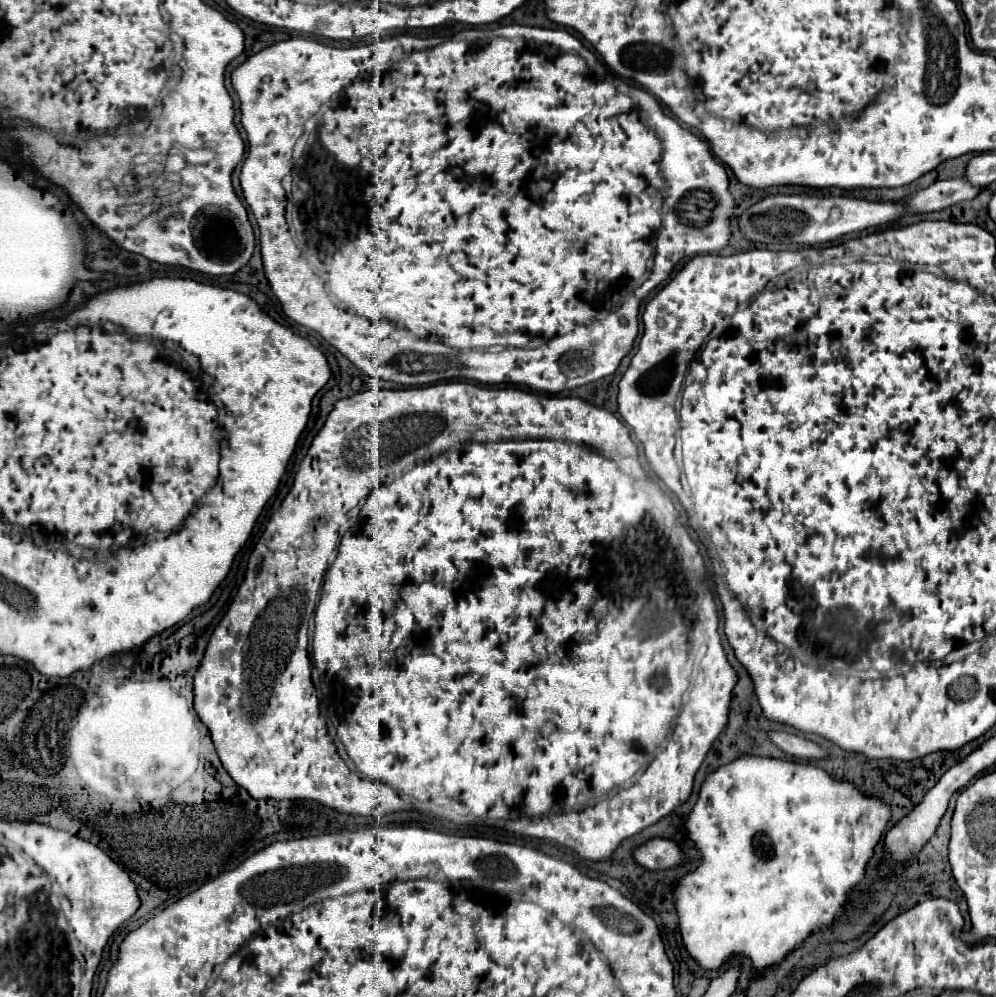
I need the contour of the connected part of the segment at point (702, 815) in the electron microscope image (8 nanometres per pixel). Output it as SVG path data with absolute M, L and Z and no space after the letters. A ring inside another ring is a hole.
M740 757L720 769L716 769L714 773L710 773L700 789L700 797L698 797L698 803L694 805L688 821L686 821L686 831L694 843L694 847L700 851L700 857L702 857L702 863L698 865L696 871L688 873L686 877L682 877L676 887L674 887L674 897L676 897L676 911L678 911L678 917L680 917L680 931L682 931L682 941L688 949L688 953L704 967L704 969L716 969L720 967L726 957L730 955L746 955L754 969L756 971L762 971L770 965L776 965L780 961L784 961L784 957L796 949L802 939L806 939L808 933L812 931L818 931L822 927L826 927L828 923L834 921L834 917L842 911L846 899L848 899L848 893L852 889L856 889L856 885L864 879L864 867L868 863L868 859L872 857L872 851L874 851L874 845L880 841L880 835L884 831L884 825L888 823L890 819L890 809L888 805L884 805L882 801L878 799L868 799L868 797L862 797L862 793L848 781L834 781L826 775L826 771L822 771L820 767L816 765L800 765L800 763L790 763L790 761L780 761L780 759L768 759L768 757ZM762 833L766 835L766 839L770 839L772 843L772 853L768 857L762 857L760 851L754 849L754 837ZM778 865L786 867L786 881L782 885L778 885L776 877L780 875L778 873Z

